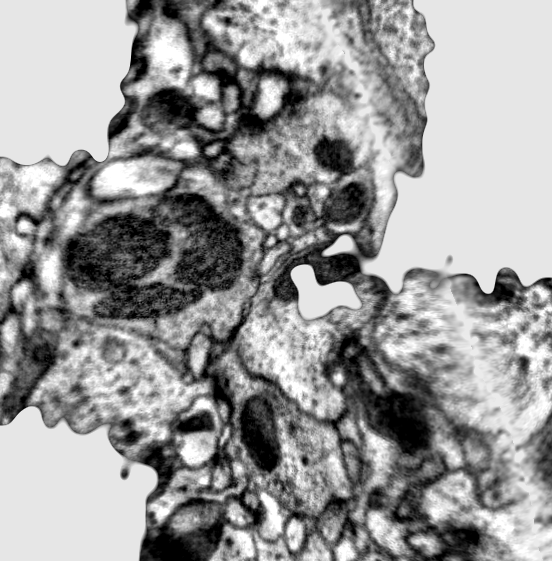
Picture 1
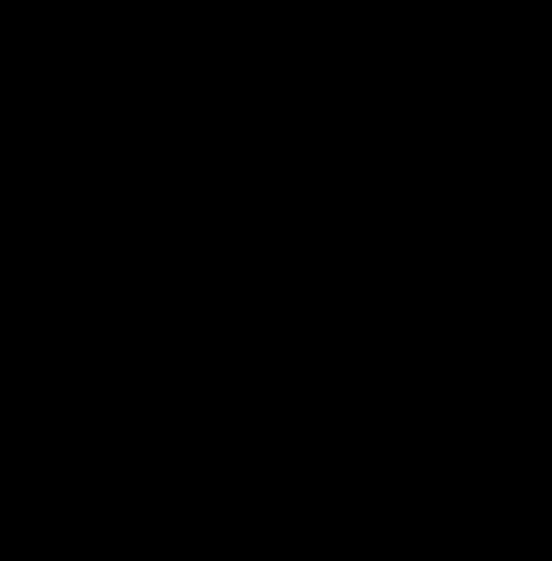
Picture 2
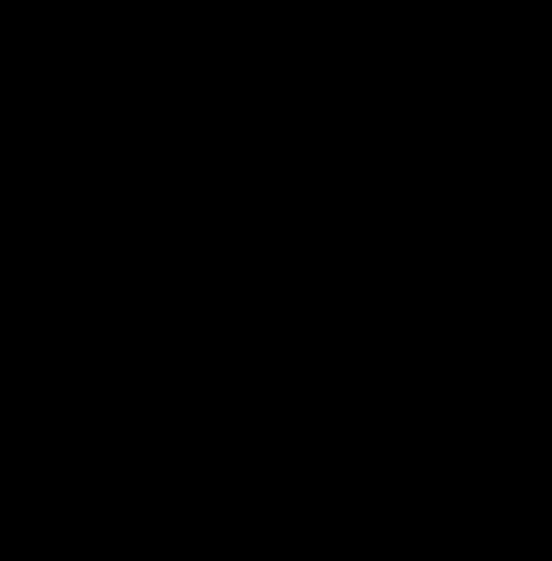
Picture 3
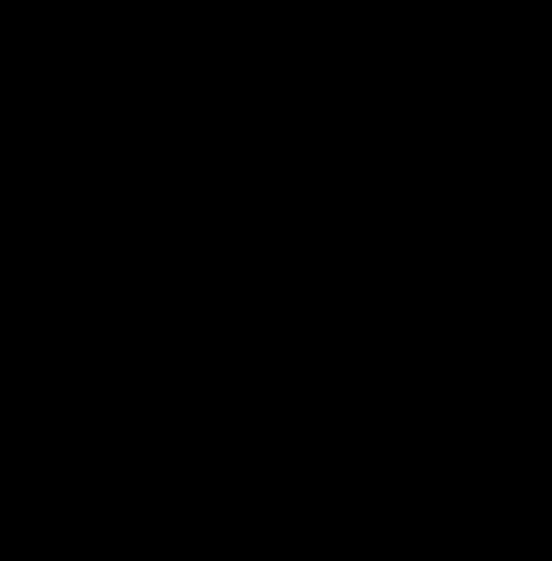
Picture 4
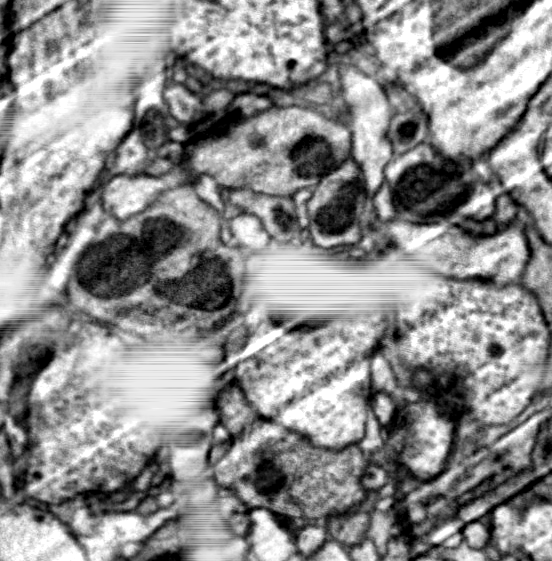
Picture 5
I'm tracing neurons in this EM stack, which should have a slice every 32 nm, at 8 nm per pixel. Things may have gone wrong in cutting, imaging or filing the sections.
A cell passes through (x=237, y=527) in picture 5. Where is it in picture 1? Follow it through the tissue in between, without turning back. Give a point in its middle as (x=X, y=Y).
(x=250, y=501)

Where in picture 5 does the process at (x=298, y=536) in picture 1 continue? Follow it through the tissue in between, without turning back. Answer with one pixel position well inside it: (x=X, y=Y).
(x=309, y=537)

